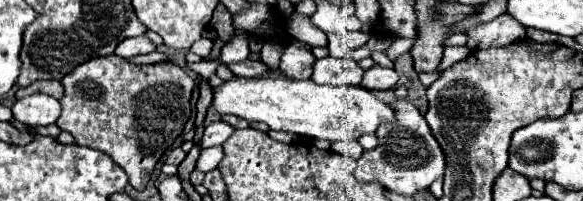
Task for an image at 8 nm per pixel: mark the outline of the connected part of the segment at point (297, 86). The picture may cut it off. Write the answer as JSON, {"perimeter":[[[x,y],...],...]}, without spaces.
{"perimeter":[[[233,76],[213,88],[213,104],[211,104],[221,116],[231,114],[245,118],[247,122],[265,122],[271,130],[285,130],[299,136],[311,136],[319,140],[351,140],[359,138],[363,134],[375,134],[381,120],[391,120],[393,112],[391,108],[375,98],[369,90],[361,86],[323,86],[315,84],[313,80],[289,80],[289,78],[245,78],[245,76]]]}

